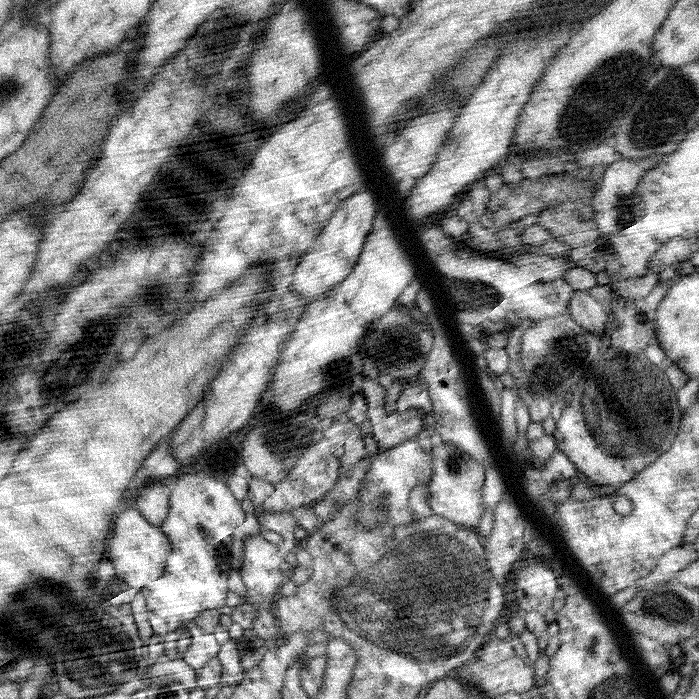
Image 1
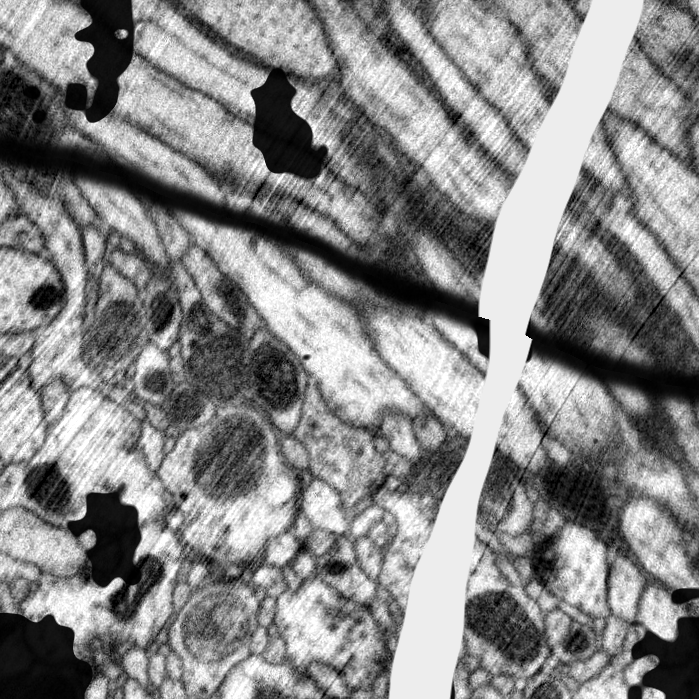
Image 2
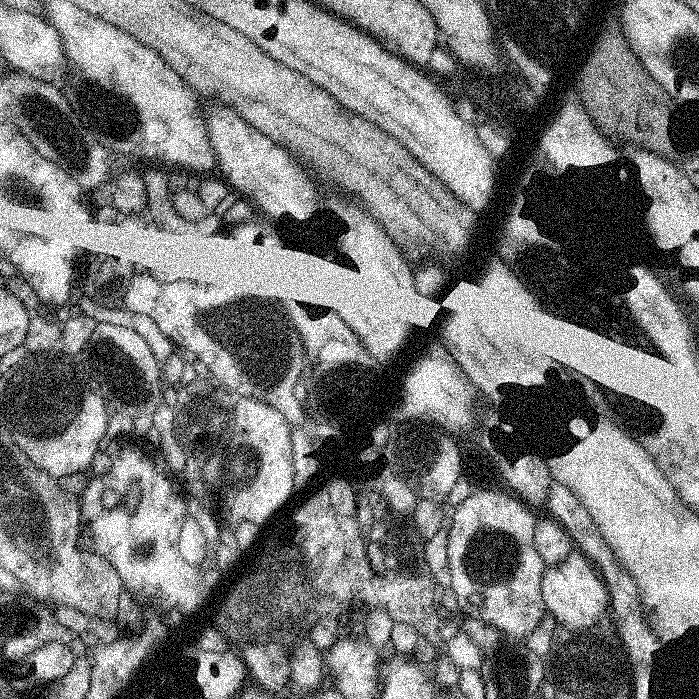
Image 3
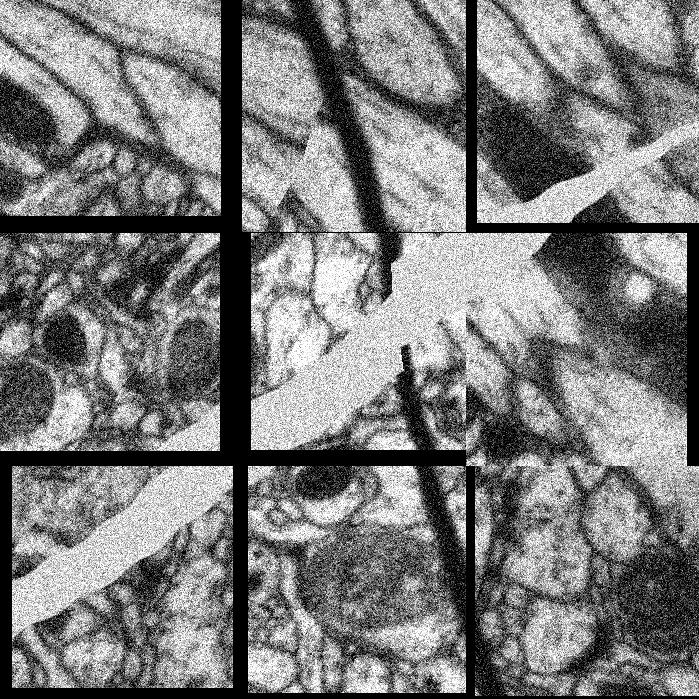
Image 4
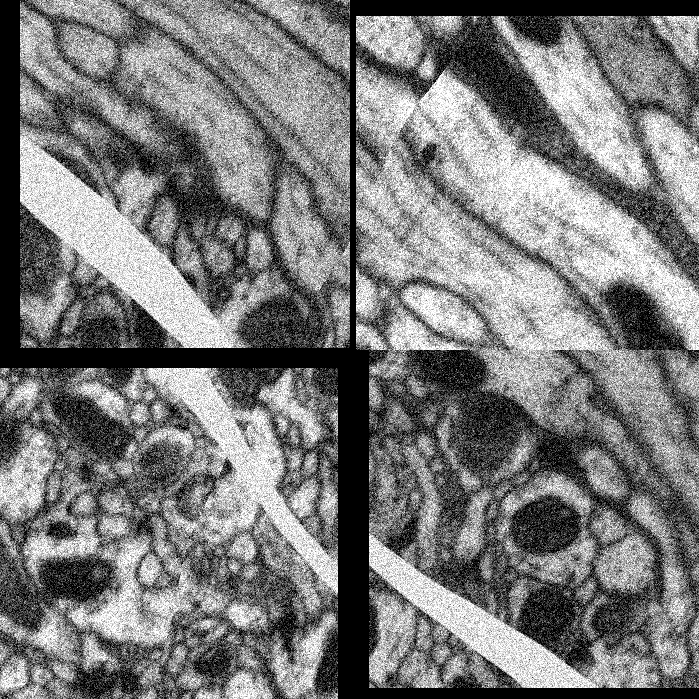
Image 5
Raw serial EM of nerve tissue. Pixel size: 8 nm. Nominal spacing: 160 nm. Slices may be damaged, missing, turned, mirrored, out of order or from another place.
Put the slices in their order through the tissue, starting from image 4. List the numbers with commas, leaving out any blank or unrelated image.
4, 1, 3, 5, 2

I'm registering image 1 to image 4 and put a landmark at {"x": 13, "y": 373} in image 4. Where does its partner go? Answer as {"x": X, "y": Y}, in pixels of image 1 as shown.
{"x": 621, "y": 373}

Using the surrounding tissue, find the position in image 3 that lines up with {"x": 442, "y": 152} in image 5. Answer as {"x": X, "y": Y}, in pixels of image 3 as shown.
{"x": 454, "y": 162}

